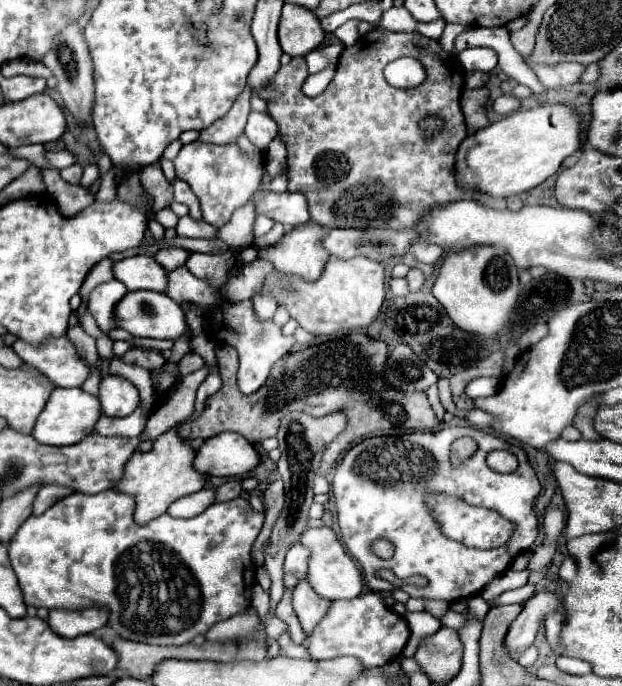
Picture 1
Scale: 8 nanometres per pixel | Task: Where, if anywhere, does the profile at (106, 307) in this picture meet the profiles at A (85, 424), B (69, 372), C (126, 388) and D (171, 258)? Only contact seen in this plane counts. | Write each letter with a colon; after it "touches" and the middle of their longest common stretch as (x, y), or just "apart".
A: apart
B: apart
C: apart
D: apart

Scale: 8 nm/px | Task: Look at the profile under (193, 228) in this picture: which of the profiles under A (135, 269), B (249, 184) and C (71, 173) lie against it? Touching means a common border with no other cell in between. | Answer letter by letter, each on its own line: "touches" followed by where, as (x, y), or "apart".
A: apart
B: touches (209, 223)
C: apart

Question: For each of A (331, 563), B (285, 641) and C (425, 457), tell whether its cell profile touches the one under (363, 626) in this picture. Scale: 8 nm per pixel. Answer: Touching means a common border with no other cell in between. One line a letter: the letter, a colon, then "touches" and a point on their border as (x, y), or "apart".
A: touches (346, 598)
B: touches (306, 650)
C: touches (376, 590)

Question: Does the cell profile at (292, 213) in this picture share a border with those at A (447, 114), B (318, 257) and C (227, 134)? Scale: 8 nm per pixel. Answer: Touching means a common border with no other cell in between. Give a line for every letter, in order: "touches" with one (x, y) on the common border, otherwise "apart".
A: touches (305, 200)
B: touches (298, 225)
C: apart

